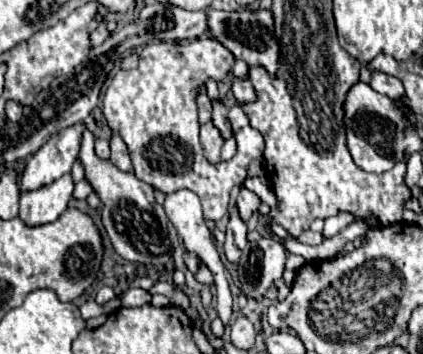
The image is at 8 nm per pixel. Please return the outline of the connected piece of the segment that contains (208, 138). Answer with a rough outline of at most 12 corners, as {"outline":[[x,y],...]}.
{"outline":[[209,122],[201,128],[205,158],[217,164],[223,138]]}

